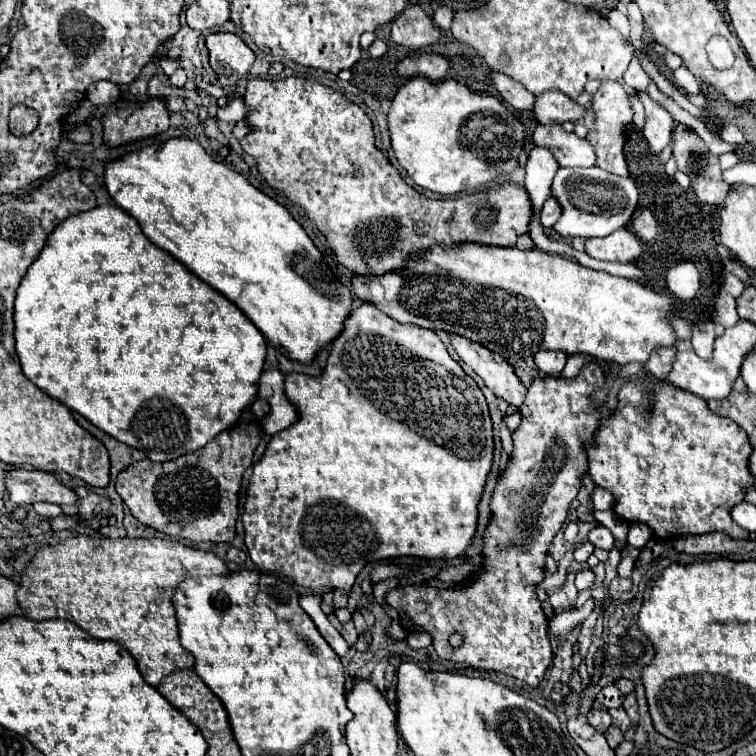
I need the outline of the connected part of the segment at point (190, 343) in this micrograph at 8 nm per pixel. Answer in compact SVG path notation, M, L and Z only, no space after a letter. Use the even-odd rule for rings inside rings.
M103 204L93 210L69 216L47 238L45 250L41 250L37 262L29 266L27 276L23 278L17 290L15 340L17 340L15 346L21 360L21 368L33 384L37 384L51 398L65 404L69 410L75 410L81 416L85 416L91 424L95 424L115 440L141 450L153 462L165 462L165 460L179 458L187 452L195 452L203 448L209 440L213 440L221 430L237 422L237 418L243 412L247 412L255 402L259 378L267 356L265 338L253 326L253 322L249 322L249 318L245 318L245 314L233 302L229 302L223 294L213 290L209 284L201 282L191 270L187 270L169 252L149 242L143 230L139 228L139 222L115 204Z

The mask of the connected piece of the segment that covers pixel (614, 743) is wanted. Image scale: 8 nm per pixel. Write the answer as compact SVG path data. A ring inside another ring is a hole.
M609 726L609 728L605 730L605 736L607 736L607 742L609 742L609 746L611 746L613 750L623 742L623 732L621 732L617 726Z

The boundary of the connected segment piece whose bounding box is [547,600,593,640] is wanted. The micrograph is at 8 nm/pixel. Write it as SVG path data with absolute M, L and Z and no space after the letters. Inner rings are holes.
M587 600L585 606L581 608L571 608L569 612L563 612L563 614L555 614L551 620L549 620L549 638L551 640L557 640L557 638L565 638L577 624L581 624L589 614L593 612L593 600Z

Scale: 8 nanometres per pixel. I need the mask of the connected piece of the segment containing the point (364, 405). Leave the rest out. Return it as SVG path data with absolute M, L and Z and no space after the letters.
M363 302L347 318L345 330L329 348L329 360L323 374L319 378L311 378L305 374L289 374L285 380L285 392L287 398L297 406L301 420L291 428L275 434L263 458L253 466L253 476L247 490L247 502L243 514L245 544L253 564L261 572L281 574L293 580L297 586L309 590L327 586L327 588L341 588L349 594L357 574L369 562L397 558L397 556L451 560L465 554L465 550L471 546L473 536L477 532L477 516L479 516L477 504L481 500L487 474L491 472L491 464L493 464L493 422L481 388L449 356L445 344L439 340L439 336L433 330L399 324L387 314L381 314L381 310L375 304Z

